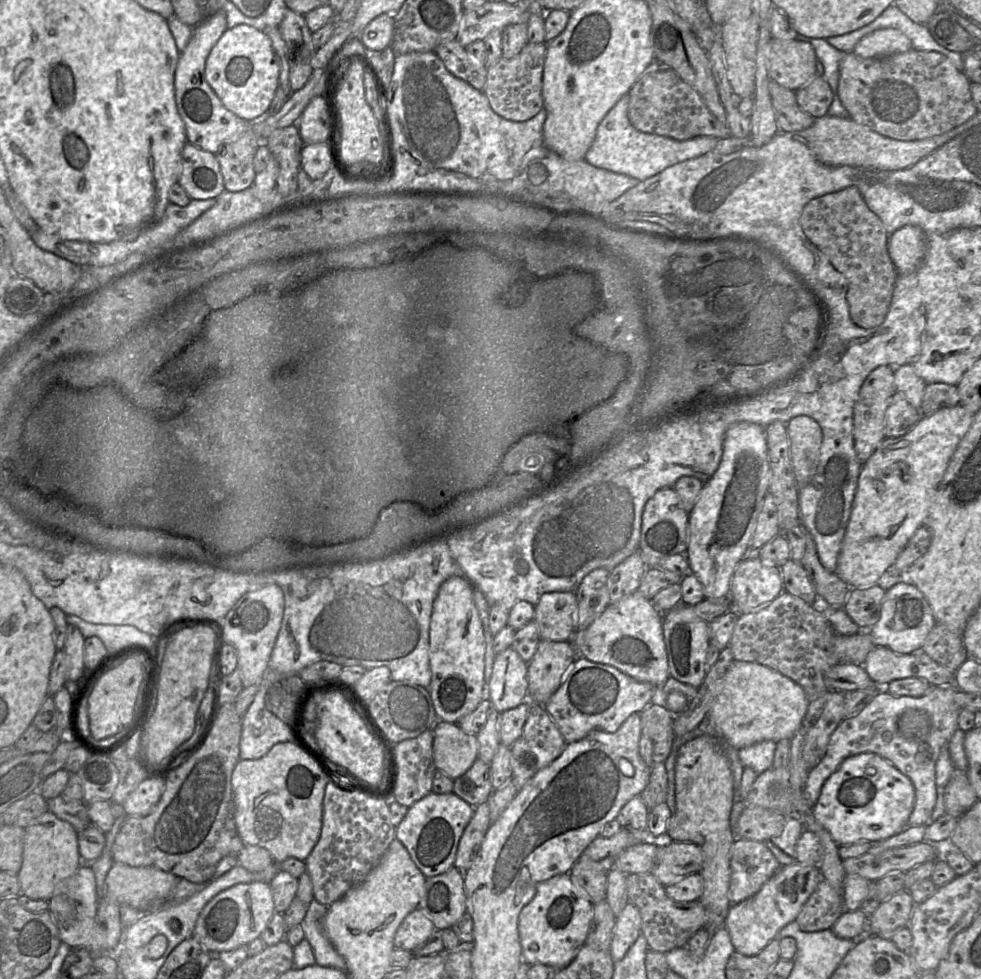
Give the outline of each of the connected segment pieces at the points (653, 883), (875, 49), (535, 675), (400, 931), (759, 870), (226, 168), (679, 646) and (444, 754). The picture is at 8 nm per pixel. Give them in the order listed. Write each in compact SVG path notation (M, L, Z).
M652 873L628 874L626 876L626 888L629 902L634 904L641 916L641 934L644 935L648 949L661 953L667 953L675 948L683 948L688 940L697 931L707 927L707 913L700 900L692 902L675 902L670 899L663 886Z
M893 28L876 30L863 37L852 51L862 58L888 57L911 50L911 41Z
M540 639L533 658L528 662L528 700L544 705L560 687L576 658L576 650L570 641Z
M417 908L405 917L398 927L394 936L394 946L396 949L412 952L426 941L434 930L433 922Z
M736 838L730 858L731 903L754 896L781 867L765 842Z
M249 127L235 141L219 150L216 157L226 190L237 192L252 186L256 176L253 160L261 144L258 135Z
M677 606L663 614L663 637L669 674L681 683L699 688L707 674L707 650L710 644L709 623L694 616L685 606Z
M438 721L433 729L433 756L436 769L455 780L479 758L477 736L464 732L457 723Z

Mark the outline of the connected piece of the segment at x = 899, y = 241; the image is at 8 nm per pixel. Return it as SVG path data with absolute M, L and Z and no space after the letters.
M906 225L888 239L888 254L898 275L915 272L927 251L927 240L923 230L915 225Z

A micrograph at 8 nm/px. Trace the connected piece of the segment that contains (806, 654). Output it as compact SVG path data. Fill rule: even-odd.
M783 591L774 601L762 609L738 615L729 647L734 660L758 663L790 678L803 688L811 702L829 691L825 685L826 673L830 668L839 664L837 657L826 651L830 639L835 633L819 604L805 603L799 597Z

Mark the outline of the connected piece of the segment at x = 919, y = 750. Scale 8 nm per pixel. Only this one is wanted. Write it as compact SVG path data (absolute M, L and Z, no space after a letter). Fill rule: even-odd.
M954 686L931 687L920 697L893 696L880 689L872 702L857 716L845 719L832 734L827 751L821 762L809 770L804 798L813 809L827 779L837 771L849 757L863 754L877 754L890 762L907 776L915 789L915 803L905 828L930 824L937 800L936 762L940 751L948 746L958 729L958 715L961 709L955 702L957 691Z

